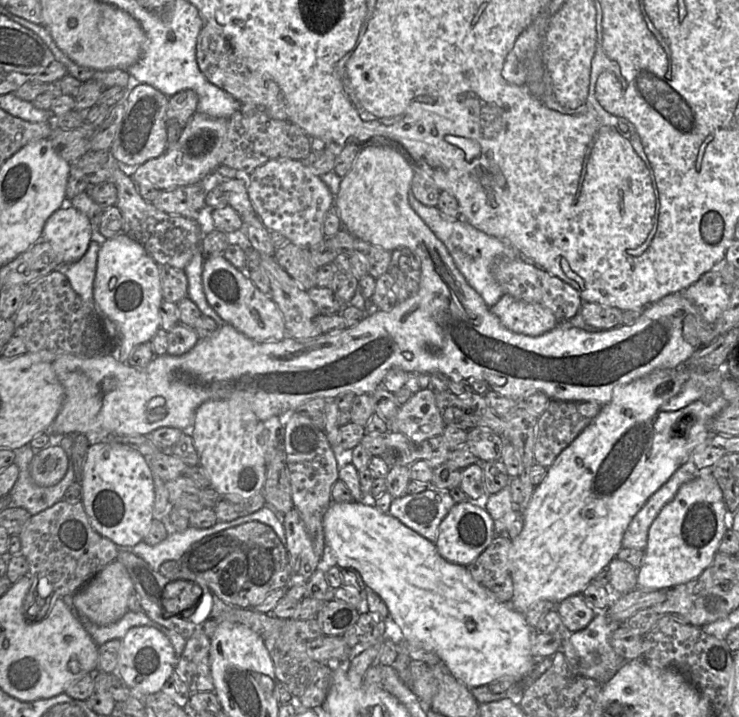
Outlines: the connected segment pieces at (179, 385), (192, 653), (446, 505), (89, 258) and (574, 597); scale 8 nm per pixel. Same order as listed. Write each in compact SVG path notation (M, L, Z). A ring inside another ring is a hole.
M394 144L366 145L361 148L350 171L342 178L340 190L335 197L334 207L338 211L342 226L353 236L366 243L380 246L390 252L395 249L408 249L419 256L421 261L421 279L419 290L415 295L409 296L405 301L397 303L390 311L377 310L371 315L366 315L359 324L353 327L321 334L312 339L295 339L287 336L278 341L258 342L252 340L232 325L226 323L219 326L218 331L213 336L200 339L187 353L180 356L172 356L168 353L161 356L155 356L144 368L134 368L127 363L119 361L116 353L105 353L91 358L81 358L73 354L64 354L57 358L52 364L57 378L63 386L64 399L60 411L49 429L49 436L52 434L65 436L73 433L85 434L96 432L113 432L118 435L149 435L151 432L161 427L174 427L185 432L190 432L194 424L196 409L206 401L220 399L243 400L249 405L249 408L256 414L259 420L265 421L272 416L280 416L287 411L294 411L298 406L313 398L332 400L334 397L343 393L353 393L355 395L371 394L378 386L382 385L384 376L392 368L400 368L407 373L441 372L454 382L473 377L484 382L490 390L516 401L523 401L527 396L535 392L542 392L551 400L564 402L596 402L600 405L606 405L612 400L614 394L623 386L641 379L656 370L676 369L681 367L697 350L708 345L716 338L714 324L708 324L702 318L696 306L684 297L683 292L669 294L651 306L645 307L644 312L634 324L618 326L611 330L586 331L572 327L570 321L558 324L555 329L540 336L528 336L507 329L501 323L499 318L490 311L490 307L486 305L482 297L468 284L457 268L444 243L433 233L428 225L411 207L408 193L411 189L413 175L414 167L408 157L401 151L400 147Z
M194 636L186 641L184 651L178 659L175 672L191 694L214 692L209 650L210 639L207 636Z
M428 485L421 493L393 498L388 514L436 543L439 525L455 504L449 490Z
M102 237L99 240L92 240L88 250L78 261L68 265L62 265L57 270L62 270L74 291L87 304L94 304L94 279L98 261L98 253L101 244L106 240Z
M572 594L558 603L556 608L564 625L570 632L584 629L597 615L581 594Z

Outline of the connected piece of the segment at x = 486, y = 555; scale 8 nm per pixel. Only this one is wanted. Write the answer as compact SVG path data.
M499 534L491 544L467 566L473 579L492 592L496 599L502 603L511 603L513 597L513 581L510 573L509 551L511 539L506 534Z

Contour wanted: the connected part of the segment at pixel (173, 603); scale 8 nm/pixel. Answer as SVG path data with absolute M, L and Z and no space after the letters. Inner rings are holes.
M174 580L168 583L162 593L161 603L164 611L171 616L191 609L200 599L200 586L189 580Z

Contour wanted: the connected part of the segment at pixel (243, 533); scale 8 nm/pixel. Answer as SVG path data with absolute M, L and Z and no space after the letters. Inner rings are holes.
M247 522L208 536L193 544L179 560L180 569L201 578L222 602L254 609L272 592L283 589L290 576L286 548L273 529Z

